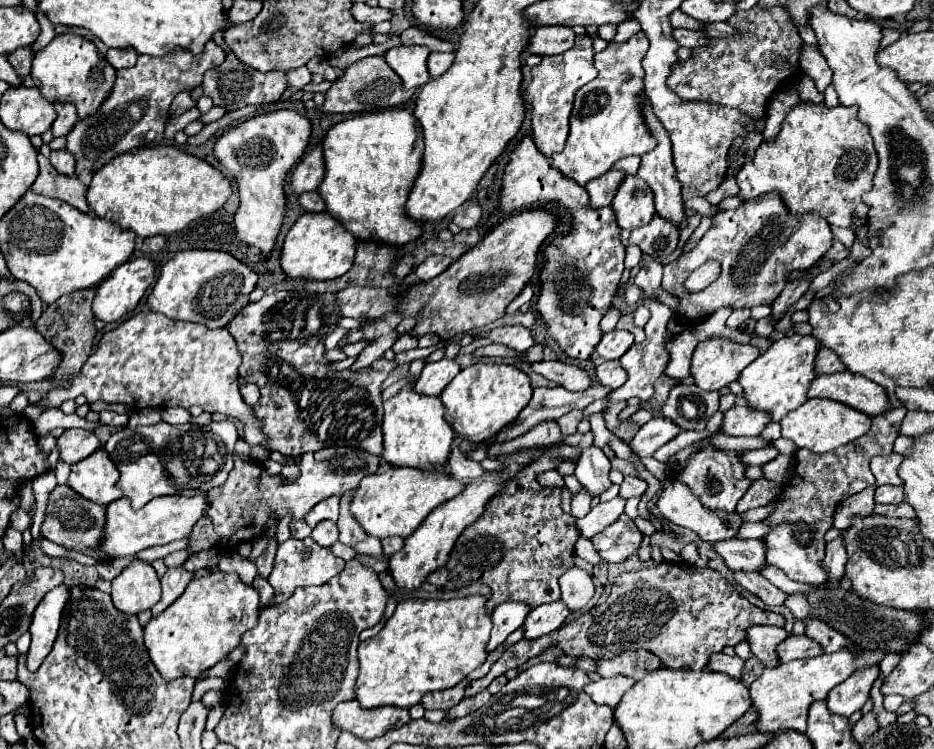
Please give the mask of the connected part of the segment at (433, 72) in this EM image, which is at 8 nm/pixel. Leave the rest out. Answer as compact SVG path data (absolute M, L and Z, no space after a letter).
M430 52L428 56L428 72L432 78L442 76L454 62L454 52Z

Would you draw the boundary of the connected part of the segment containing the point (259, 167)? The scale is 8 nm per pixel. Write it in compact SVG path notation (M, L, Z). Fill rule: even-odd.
M276 110L254 116L236 128L230 128L214 142L216 160L230 172L240 190L240 206L234 214L238 238L250 246L270 252L282 226L286 196L284 180L296 160L304 154L310 138L310 120L294 110Z

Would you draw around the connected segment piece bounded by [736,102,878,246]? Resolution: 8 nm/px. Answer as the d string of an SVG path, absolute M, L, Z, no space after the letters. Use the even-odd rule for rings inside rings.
M800 102L794 110L788 112L780 134L772 142L762 142L754 158L744 162L736 182L744 202L764 194L778 194L782 196L782 202L790 214L802 216L816 210L824 214L830 226L856 230L858 240L868 246L868 206L862 196L872 188L876 166L878 158L872 136L868 126L858 122L856 106L826 108L824 102ZM842 158L852 160L842 164ZM854 216L864 220L860 228L856 228Z

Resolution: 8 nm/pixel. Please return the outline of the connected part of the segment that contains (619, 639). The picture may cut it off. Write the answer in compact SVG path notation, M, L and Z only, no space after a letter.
M662 562L618 576L608 600L572 620L566 628L538 640L512 644L484 678L492 680L510 668L520 668L528 658L540 654L550 644L558 644L568 656L590 658L614 658L626 650L644 648L656 654L666 668L706 670L712 654L724 646L744 642L746 630L756 624L784 628L786 618L750 604L716 570L684 562Z

